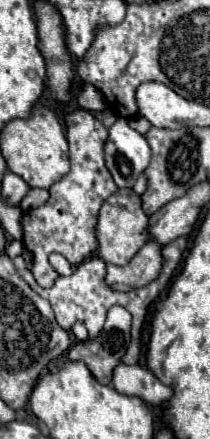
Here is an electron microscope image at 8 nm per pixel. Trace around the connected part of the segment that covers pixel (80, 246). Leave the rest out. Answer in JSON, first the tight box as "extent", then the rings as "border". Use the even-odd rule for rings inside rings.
{"extent":[21,110,117,286],"border":[[[75,110],[65,116],[65,136],[69,142],[71,170],[49,188],[49,202],[27,210],[21,218],[23,226],[23,246],[33,254],[31,272],[39,286],[53,286],[59,278],[57,270],[49,262],[49,254],[57,252],[69,260],[71,266],[81,264],[85,258],[93,256],[97,250],[95,222],[101,204],[117,192],[117,186],[105,168],[103,144],[107,140],[107,128],[87,110]]]}

